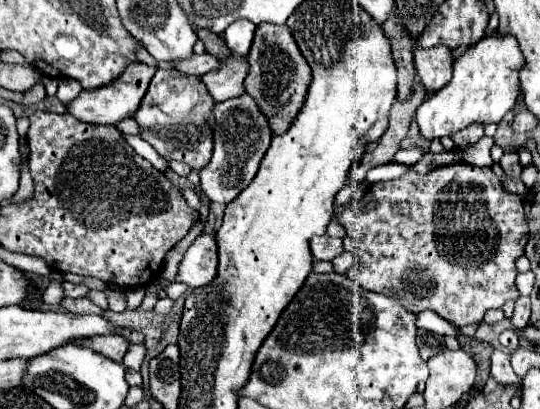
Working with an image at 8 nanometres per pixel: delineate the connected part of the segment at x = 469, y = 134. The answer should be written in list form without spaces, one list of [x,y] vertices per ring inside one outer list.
[[[473,124],[473,126],[467,126],[465,130],[457,132],[451,136],[451,140],[455,142],[457,148],[467,148],[467,146],[473,146],[477,140],[483,138],[483,126],[481,124]]]

